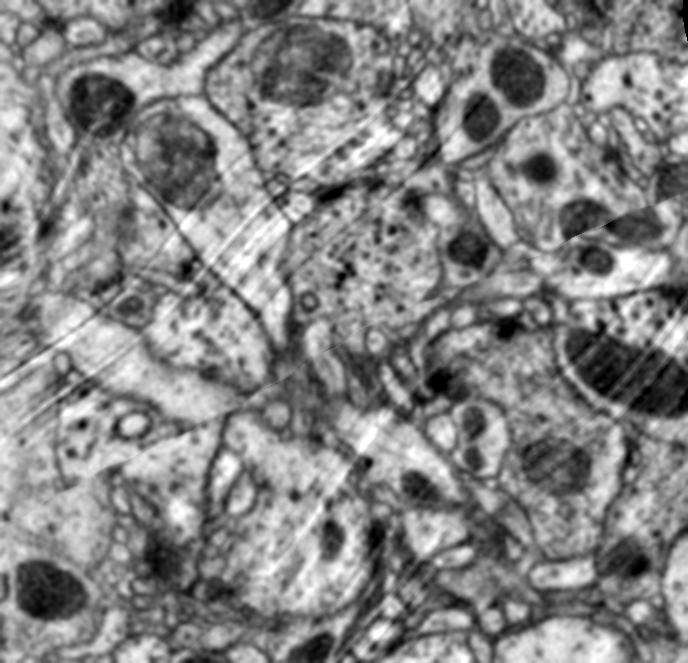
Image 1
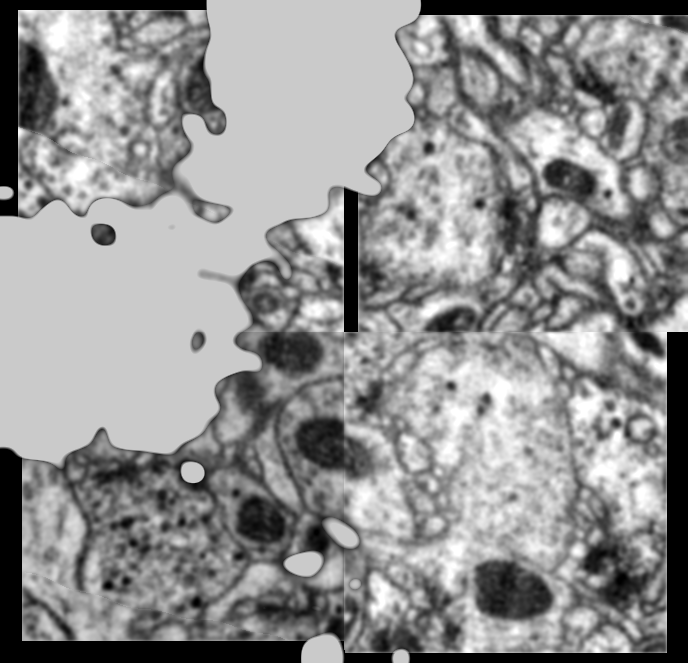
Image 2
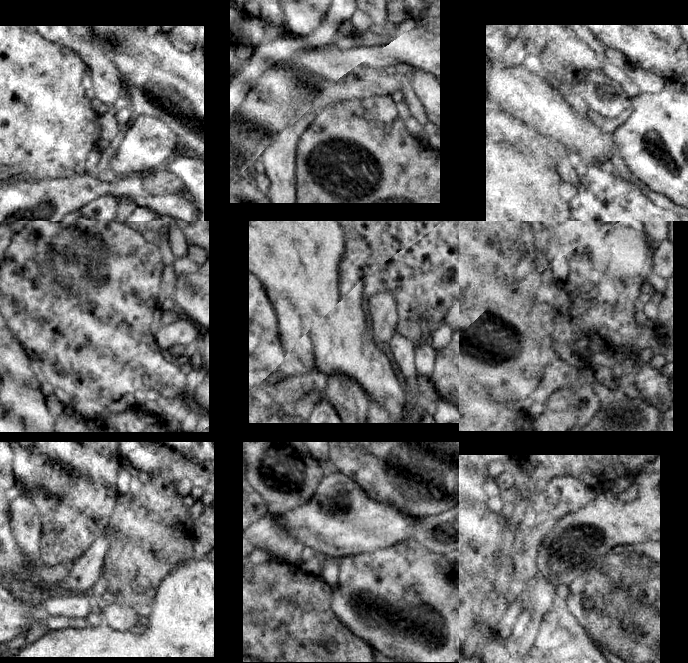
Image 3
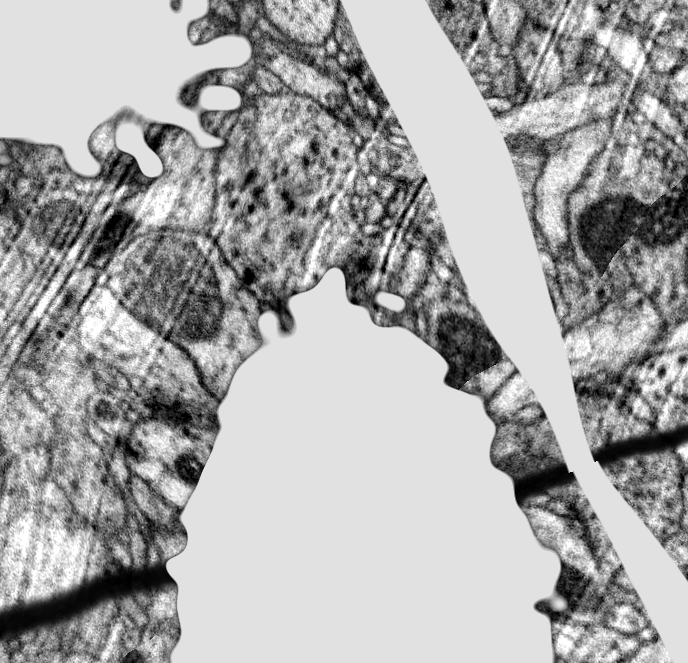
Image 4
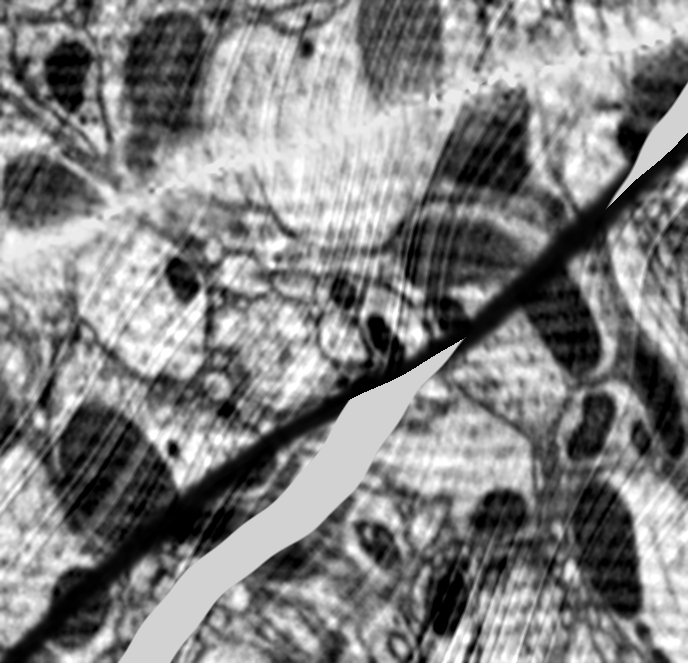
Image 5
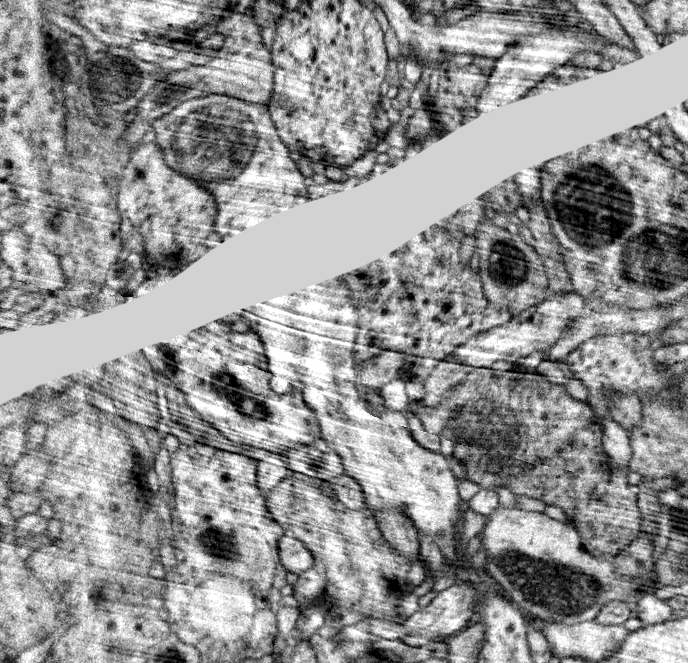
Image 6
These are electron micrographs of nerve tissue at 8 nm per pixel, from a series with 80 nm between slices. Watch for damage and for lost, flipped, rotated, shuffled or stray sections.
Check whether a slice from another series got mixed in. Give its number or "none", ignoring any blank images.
5

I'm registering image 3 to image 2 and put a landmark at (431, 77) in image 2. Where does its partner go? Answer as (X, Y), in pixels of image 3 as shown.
(300, 382)

